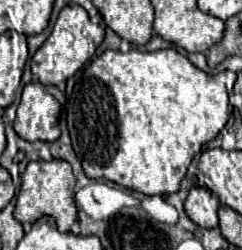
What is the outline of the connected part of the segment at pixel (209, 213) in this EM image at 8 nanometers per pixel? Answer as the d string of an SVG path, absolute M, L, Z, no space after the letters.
M205 186L191 188L185 200L187 216L201 228L217 228L217 210L219 198Z

